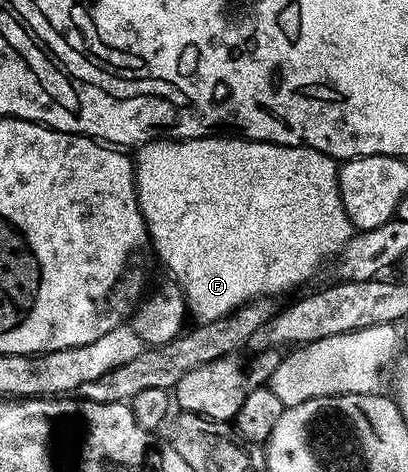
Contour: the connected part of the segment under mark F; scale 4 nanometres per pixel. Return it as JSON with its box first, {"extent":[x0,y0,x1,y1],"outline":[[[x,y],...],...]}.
{"extent":[133,134,356,322],"outline":[[[215,134],[212,136],[205,136],[199,140],[149,140],[147,144],[141,145],[137,149],[138,156],[133,157],[134,162],[134,185],[136,186],[136,194],[138,195],[138,205],[140,206],[140,214],[144,218],[146,223],[146,232],[150,235],[150,242],[153,251],[158,251],[158,256],[163,260],[164,263],[170,267],[170,272],[173,279],[176,281],[179,288],[182,289],[189,311],[192,313],[195,321],[207,322],[209,320],[219,320],[224,318],[229,312],[234,312],[240,306],[244,306],[250,300],[257,300],[259,298],[278,298],[281,292],[290,292],[293,288],[298,288],[301,284],[306,284],[314,275],[318,272],[318,267],[327,260],[327,262],[333,261],[337,257],[338,253],[341,252],[345,244],[348,243],[350,237],[354,235],[356,229],[351,224],[348,214],[344,210],[344,206],[340,202],[340,192],[338,190],[338,164],[336,163],[333,156],[326,156],[323,152],[317,152],[314,148],[300,147],[293,148],[287,144],[266,144],[263,140],[244,140],[241,138],[227,138],[222,134]]]}

